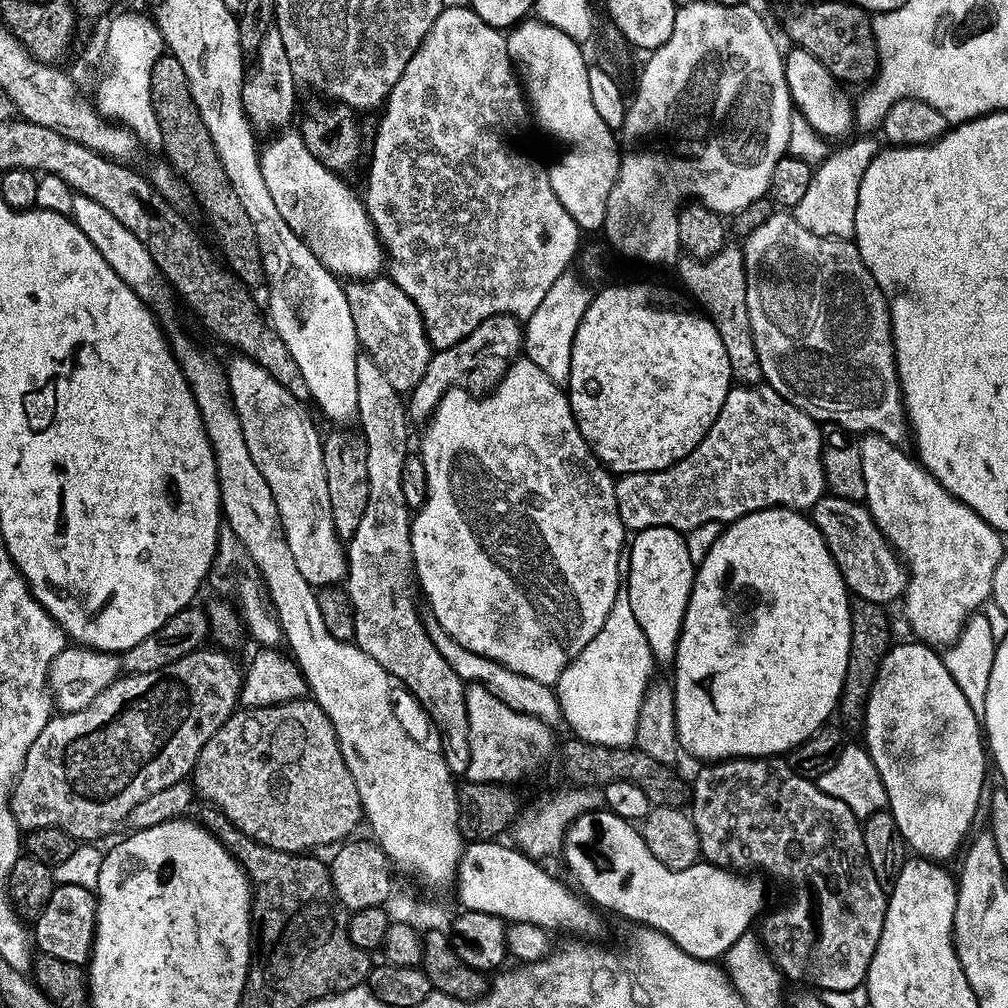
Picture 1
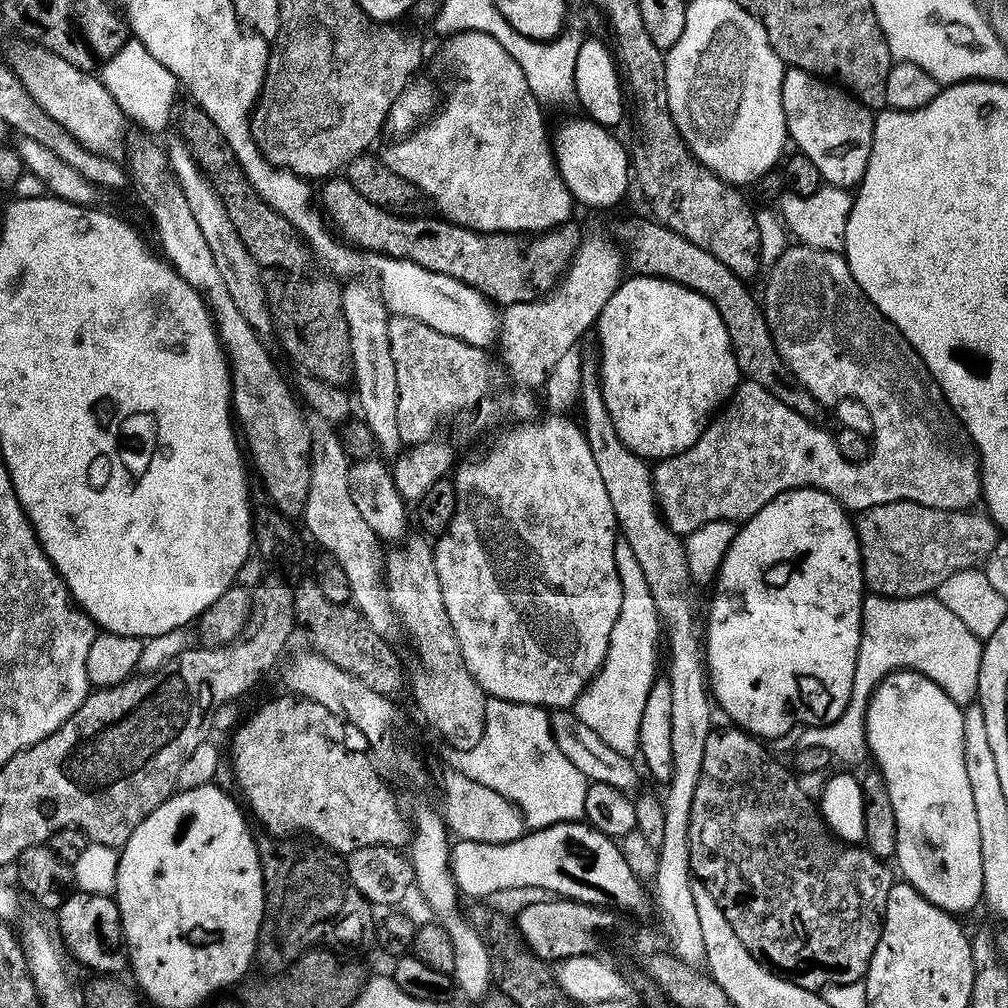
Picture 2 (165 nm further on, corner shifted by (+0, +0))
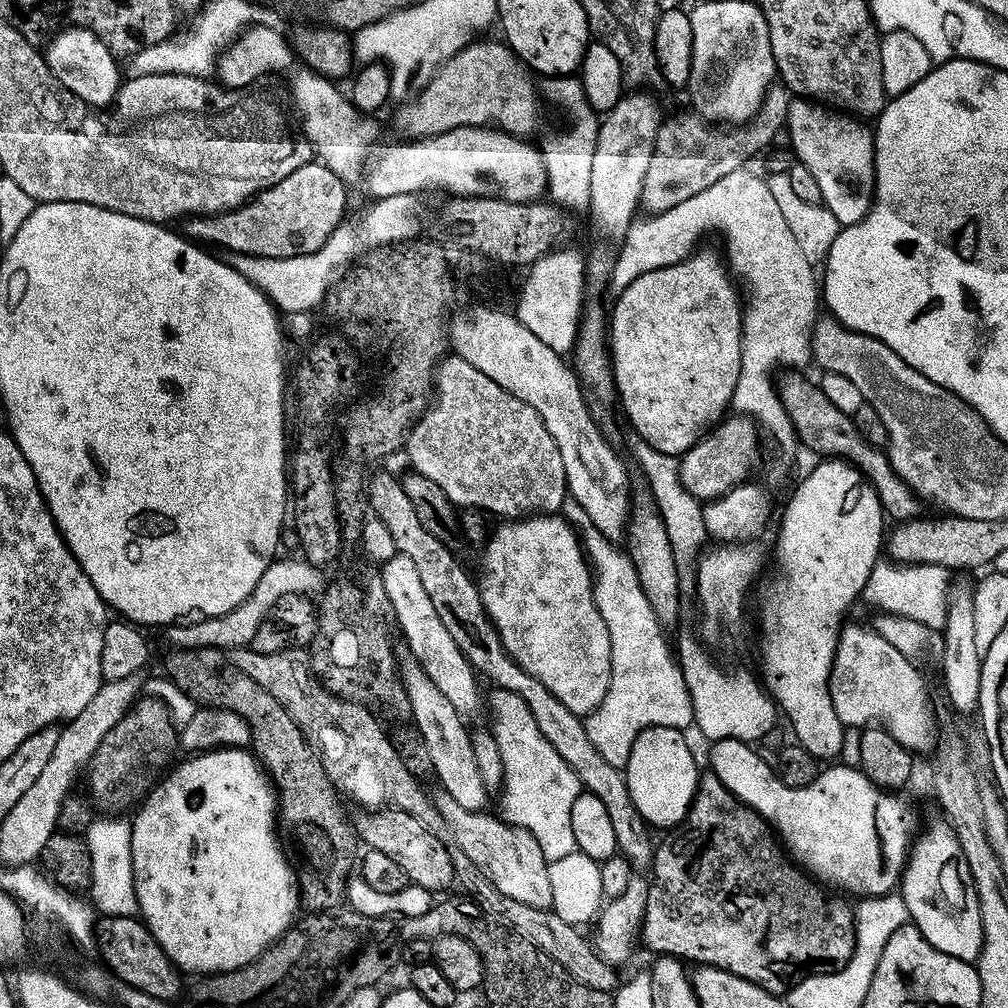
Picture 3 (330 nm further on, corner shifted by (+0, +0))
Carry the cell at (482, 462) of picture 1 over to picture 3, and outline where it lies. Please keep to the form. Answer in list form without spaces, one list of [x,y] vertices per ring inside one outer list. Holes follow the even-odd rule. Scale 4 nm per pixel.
[[[533,514],[527,518],[505,519],[503,522],[500,522],[497,528],[495,525],[490,539],[482,548],[484,557],[480,560],[478,587],[484,608],[488,612],[488,616],[491,617],[492,624],[495,625],[497,632],[500,633],[500,640],[503,641],[504,648],[507,649],[508,653],[510,653],[529,674],[537,676],[542,682],[542,686],[546,686],[546,690],[550,690],[552,694],[557,696],[572,713],[584,718],[600,705],[602,698],[606,698],[606,694],[608,693],[610,678],[612,677],[612,646],[610,644],[610,634],[606,628],[606,622],[596,605],[594,572],[590,567],[590,561],[585,549],[582,547],[581,537],[578,535],[577,529],[575,532],[560,516],[562,515]]]

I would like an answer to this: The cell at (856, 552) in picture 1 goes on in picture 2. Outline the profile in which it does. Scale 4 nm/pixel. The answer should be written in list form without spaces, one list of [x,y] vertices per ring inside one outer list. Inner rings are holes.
[[[912,501],[870,506],[855,517],[864,583],[869,593],[906,599],[935,593],[950,574],[983,565],[1002,533],[983,511],[952,511]]]

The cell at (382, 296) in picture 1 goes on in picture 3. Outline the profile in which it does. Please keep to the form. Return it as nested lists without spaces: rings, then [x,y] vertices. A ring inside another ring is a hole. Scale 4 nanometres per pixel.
[[[450,354],[437,365],[434,377],[434,399],[432,405],[429,405],[423,416],[413,424],[413,428],[408,433],[408,439],[405,441],[404,452],[408,454],[408,458],[412,465],[413,471],[422,474],[426,478],[430,478],[432,482],[438,484],[445,491],[446,496],[457,507],[472,507],[479,511],[494,515],[500,515],[503,519],[521,519],[526,515],[552,514],[560,510],[560,506],[564,500],[567,501],[568,483],[566,482],[565,462],[562,459],[562,452],[558,448],[553,435],[550,434],[542,422],[541,416],[529,403],[522,402],[517,396],[512,395],[502,386],[499,386],[489,375],[484,374],[482,370],[472,366],[470,362],[466,362],[461,356]]]

